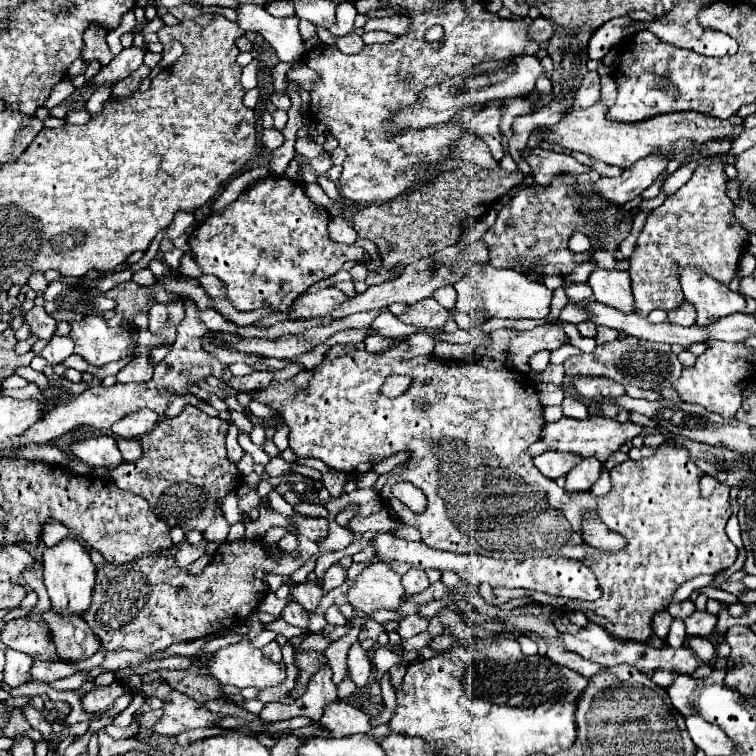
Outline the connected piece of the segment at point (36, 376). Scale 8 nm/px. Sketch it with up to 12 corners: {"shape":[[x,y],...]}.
{"shape":[[23,366],[15,375],[38,385],[41,392],[50,382],[41,372]]}

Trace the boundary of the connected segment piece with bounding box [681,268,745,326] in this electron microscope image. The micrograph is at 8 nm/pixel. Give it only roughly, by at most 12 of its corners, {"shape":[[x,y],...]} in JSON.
{"shape":[[697,268],[681,270],[681,288],[697,312],[697,326],[745,310],[729,292]]}

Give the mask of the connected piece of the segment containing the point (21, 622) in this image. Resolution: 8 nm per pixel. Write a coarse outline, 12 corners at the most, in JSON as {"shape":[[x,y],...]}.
{"shape":[[17,618],[1,641],[35,660],[59,660],[41,620]]}

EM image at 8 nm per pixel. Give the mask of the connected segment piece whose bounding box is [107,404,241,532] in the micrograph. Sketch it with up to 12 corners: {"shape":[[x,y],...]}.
{"shape":[[193,404],[111,468],[169,528],[205,532],[237,490],[225,420]]}

